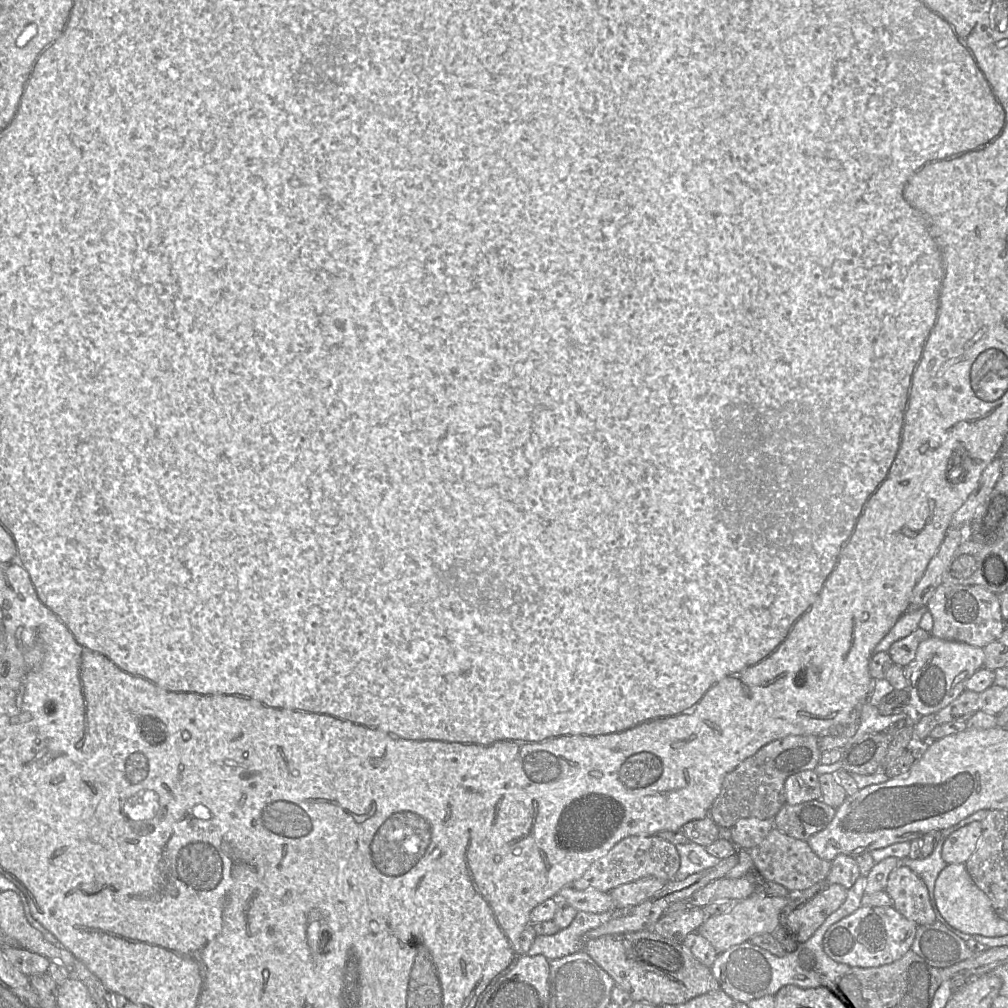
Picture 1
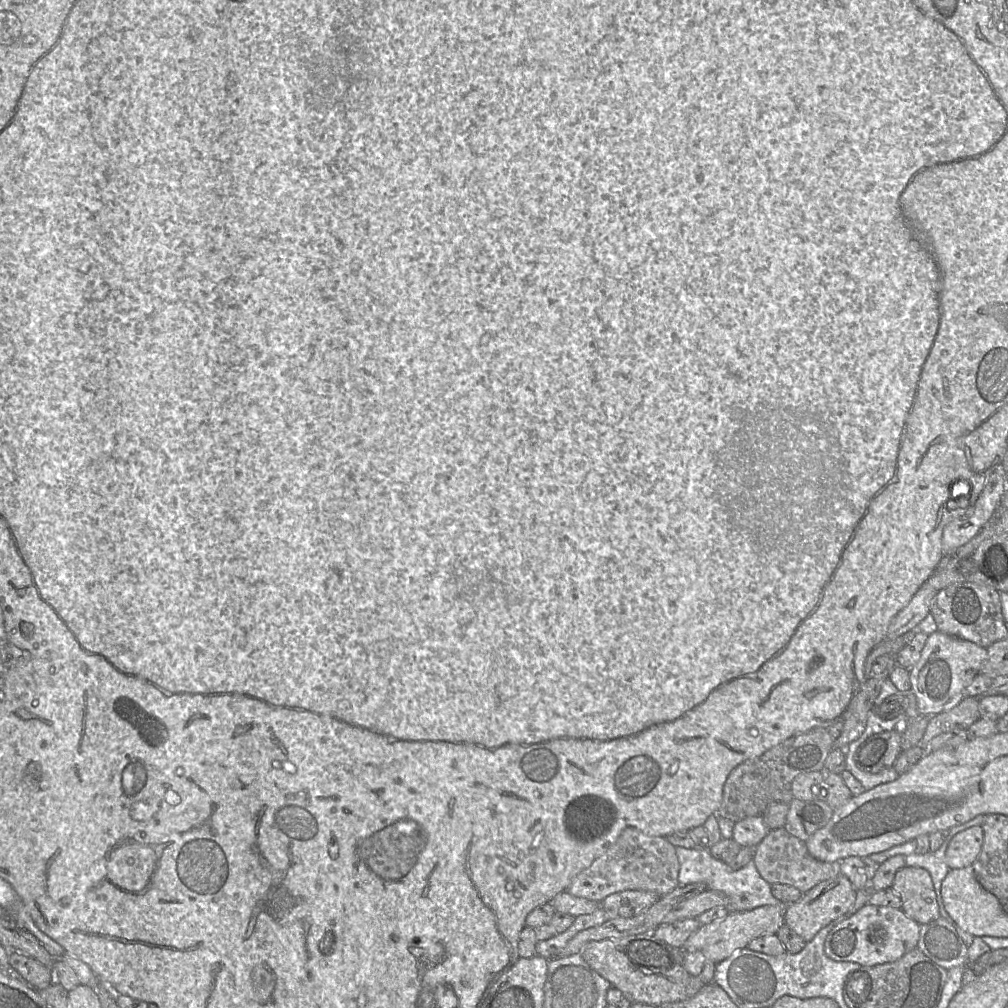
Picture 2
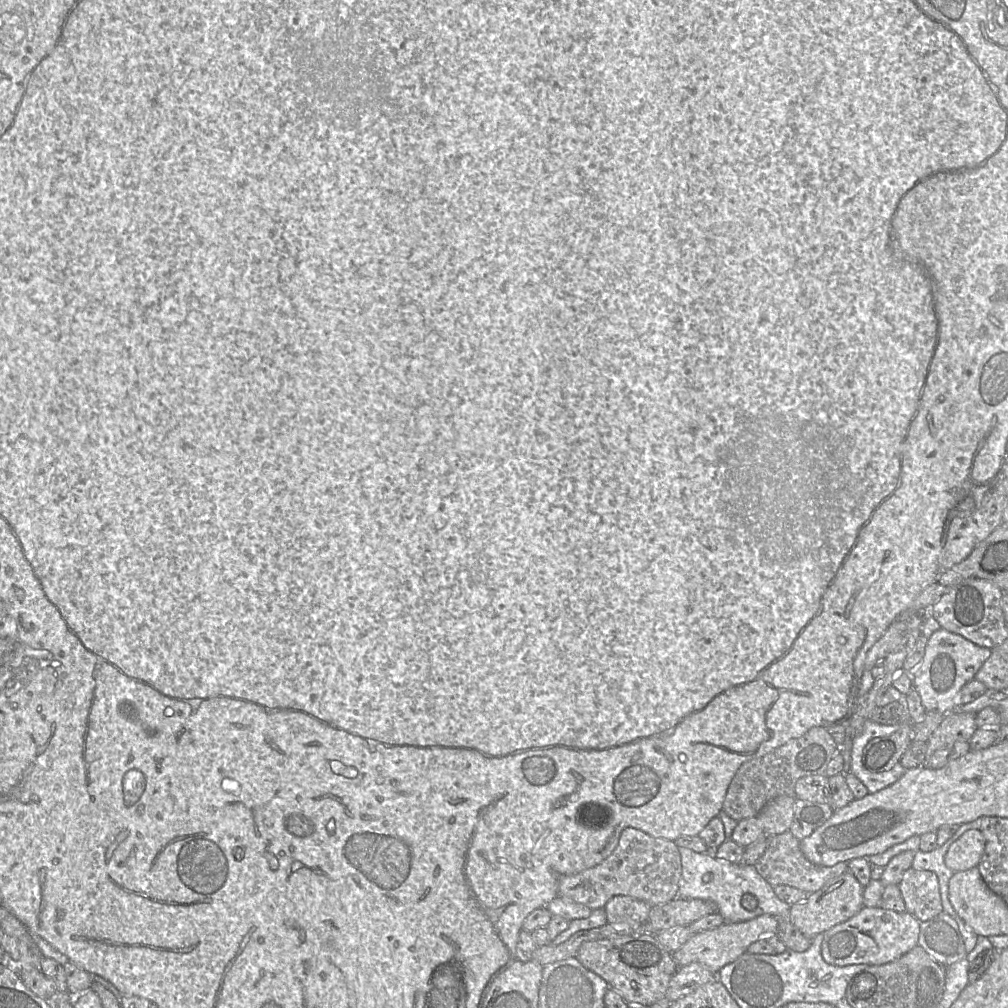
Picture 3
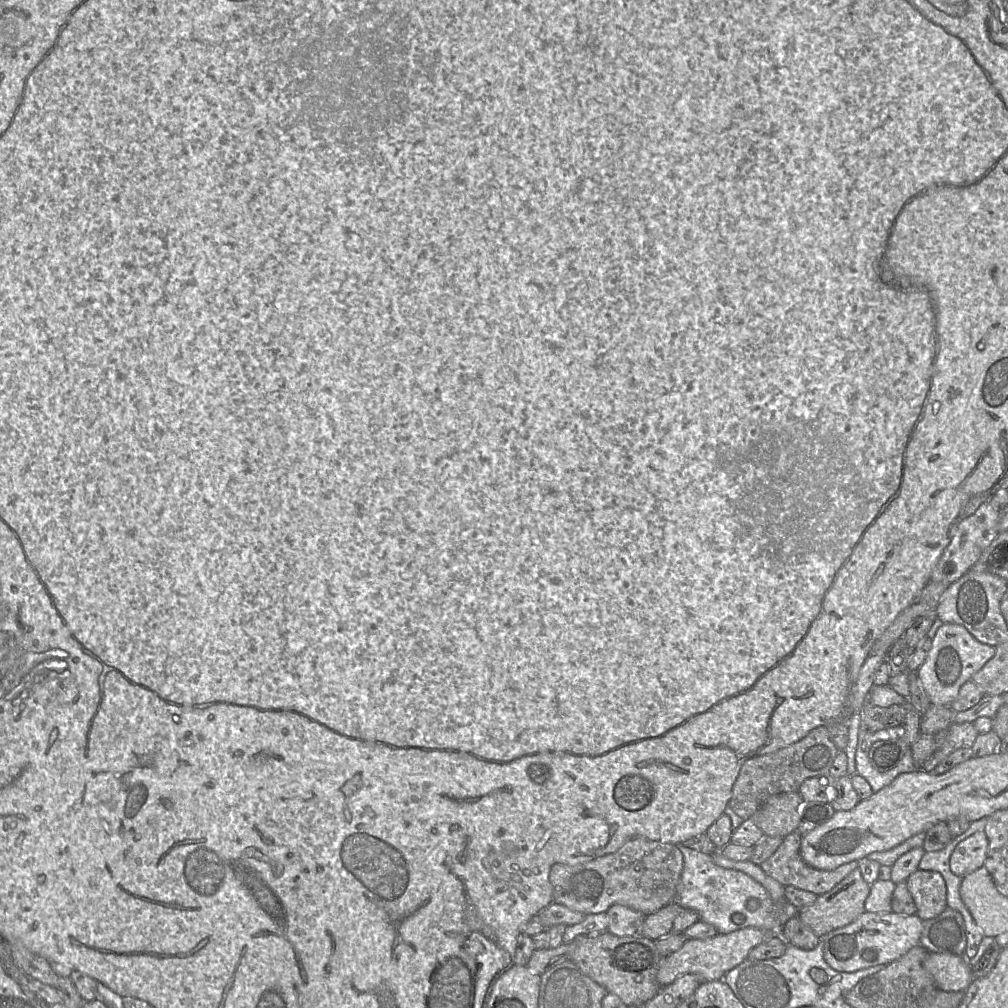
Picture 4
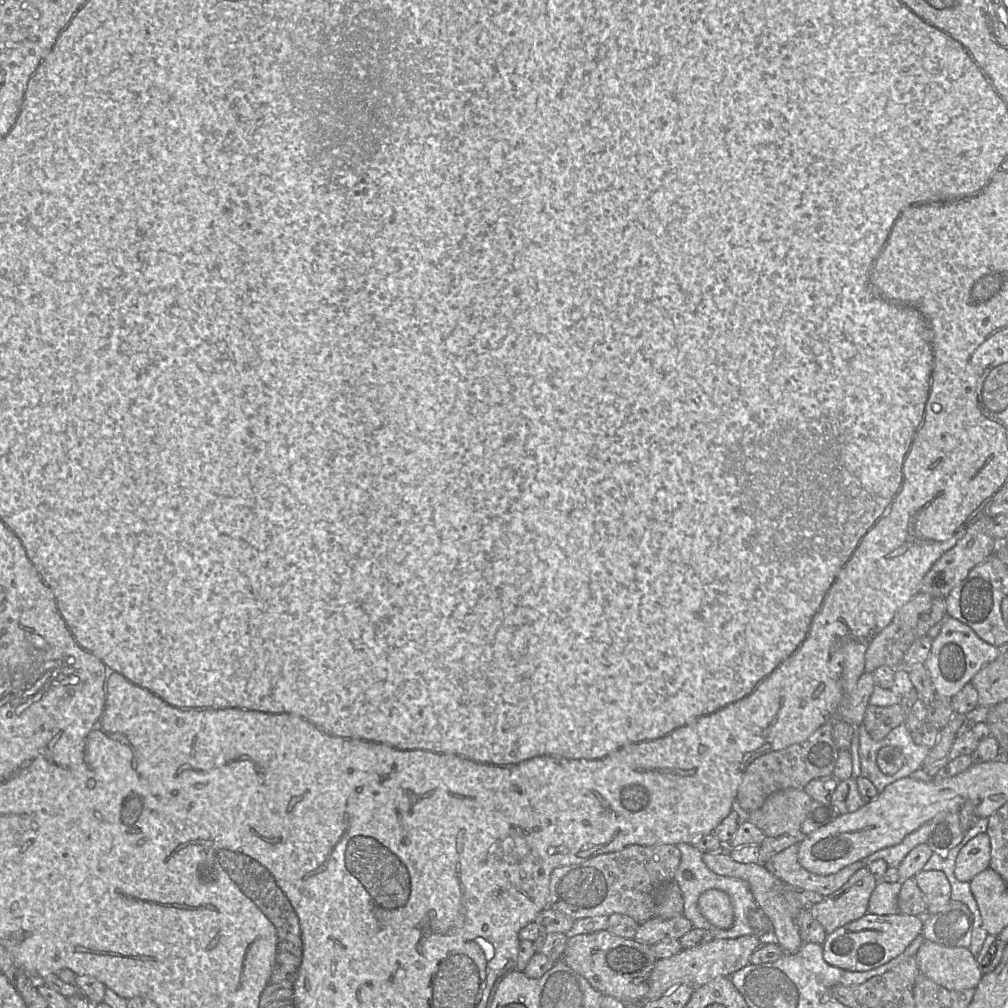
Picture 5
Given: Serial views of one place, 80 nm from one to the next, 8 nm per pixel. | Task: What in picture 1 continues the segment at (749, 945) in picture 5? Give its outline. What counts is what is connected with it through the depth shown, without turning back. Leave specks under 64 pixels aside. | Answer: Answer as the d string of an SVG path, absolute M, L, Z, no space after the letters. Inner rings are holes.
M761 891L754 892L751 896L734 902L728 912L706 918L697 931L712 944L718 954L722 953L734 945L747 942L753 936L771 934L780 926L780 914L791 901L791 897L792 895L778 897Z

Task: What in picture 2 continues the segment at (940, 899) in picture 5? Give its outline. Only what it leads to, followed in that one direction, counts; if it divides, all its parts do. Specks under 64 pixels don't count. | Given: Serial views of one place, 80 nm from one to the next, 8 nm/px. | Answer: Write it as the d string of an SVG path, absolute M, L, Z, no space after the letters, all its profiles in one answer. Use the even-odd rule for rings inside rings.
M901 868L895 874L891 889L901 899L901 910L920 925L940 918L933 881L926 869Z

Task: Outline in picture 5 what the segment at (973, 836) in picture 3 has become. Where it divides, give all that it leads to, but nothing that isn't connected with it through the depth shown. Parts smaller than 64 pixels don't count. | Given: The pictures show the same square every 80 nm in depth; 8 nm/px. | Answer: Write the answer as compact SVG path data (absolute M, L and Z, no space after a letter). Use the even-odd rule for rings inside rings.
M981 833L959 851L954 875L960 882L969 883L976 875L989 868L990 859L990 838L987 833Z

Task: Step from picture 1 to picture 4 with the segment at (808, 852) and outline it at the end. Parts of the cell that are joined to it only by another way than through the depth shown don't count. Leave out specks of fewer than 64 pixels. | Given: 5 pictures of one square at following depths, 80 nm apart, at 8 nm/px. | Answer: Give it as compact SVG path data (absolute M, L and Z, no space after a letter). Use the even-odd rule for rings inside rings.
M792 832L783 837L778 849L759 866L770 877L783 886L793 886L802 890L810 891L816 895L822 895L830 891L835 885L842 881L847 875L858 868L858 861L851 861L837 867L834 870L818 870L809 866L800 855L802 836Z

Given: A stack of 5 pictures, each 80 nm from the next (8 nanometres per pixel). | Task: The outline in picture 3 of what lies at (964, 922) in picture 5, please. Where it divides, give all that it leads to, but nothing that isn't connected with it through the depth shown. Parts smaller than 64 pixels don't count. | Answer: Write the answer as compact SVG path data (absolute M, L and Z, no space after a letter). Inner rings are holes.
M944 911L929 921L920 922L918 946L945 967L968 954L957 922Z

